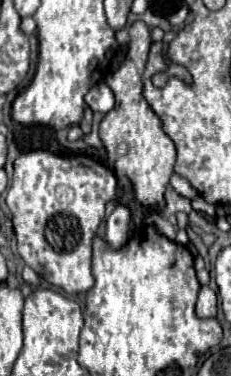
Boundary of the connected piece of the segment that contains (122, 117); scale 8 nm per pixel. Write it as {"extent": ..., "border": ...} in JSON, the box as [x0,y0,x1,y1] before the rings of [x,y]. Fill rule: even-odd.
{"extent":[100,21,176,205],"border":[[[136,21],[130,27],[130,47],[124,62],[106,77],[106,83],[116,97],[116,105],[112,111],[104,115],[100,123],[100,139],[108,151],[110,169],[116,175],[130,177],[130,181],[134,183],[134,195],[142,205],[156,205],[164,199],[164,189],[174,173],[176,163],[174,141],[162,131],[160,117],[152,111],[152,107],[146,103],[142,95],[142,73],[148,59],[150,43],[150,27],[144,21]],[[114,147],[117,153],[124,157],[116,157]]]}

